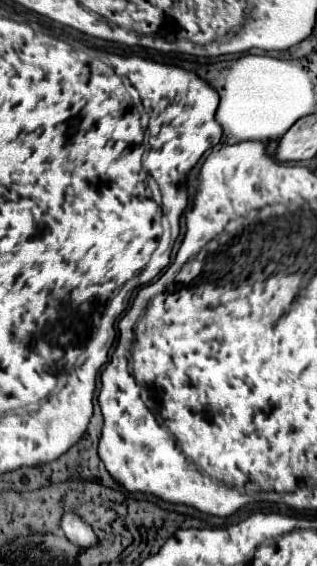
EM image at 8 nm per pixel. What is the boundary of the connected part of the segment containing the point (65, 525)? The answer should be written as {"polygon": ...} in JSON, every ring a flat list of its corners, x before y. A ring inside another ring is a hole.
{"polygon":[[63,512,59,526,65,532,65,536,81,548,89,548,89,546,98,544,93,528,77,512]]}

